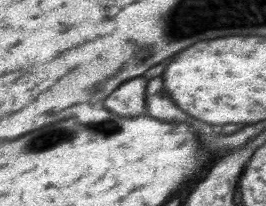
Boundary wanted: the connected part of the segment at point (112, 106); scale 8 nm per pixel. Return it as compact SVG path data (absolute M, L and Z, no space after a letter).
M136 77L132 81L126 81L110 97L106 97L106 109L110 109L116 115L122 115L122 117L144 115L146 83L148 81L144 77Z

